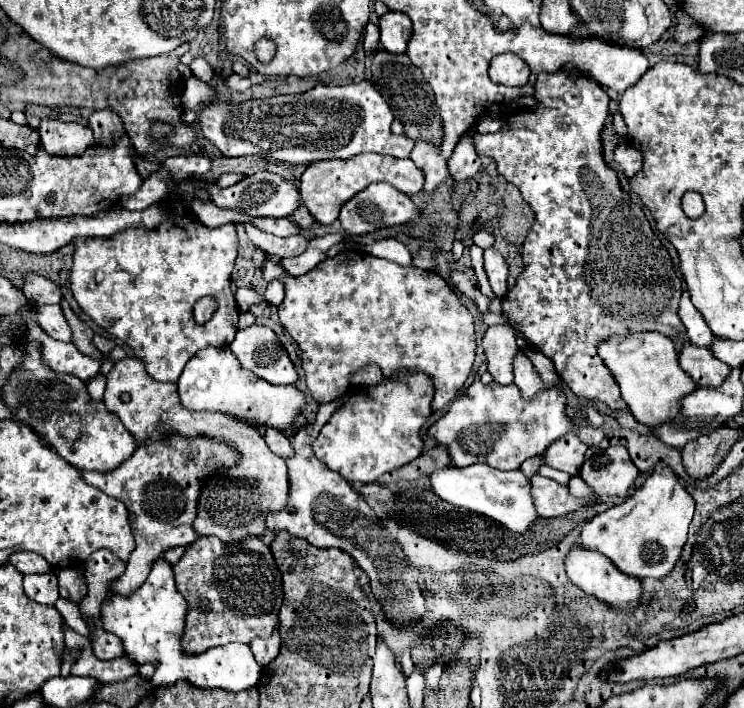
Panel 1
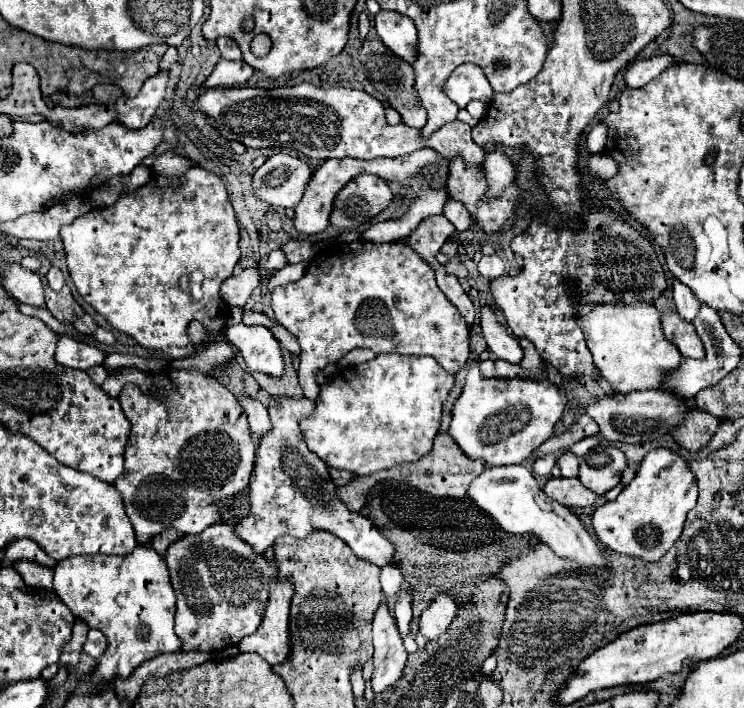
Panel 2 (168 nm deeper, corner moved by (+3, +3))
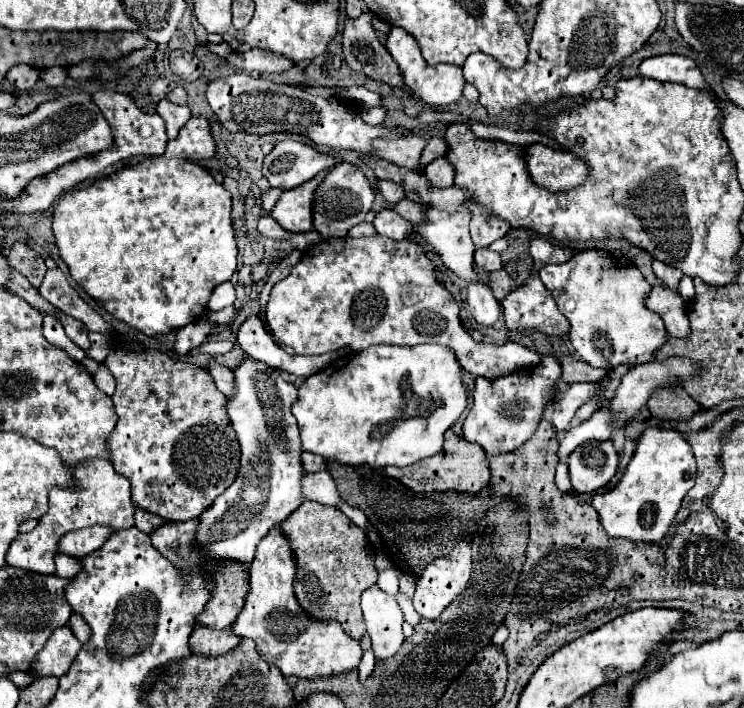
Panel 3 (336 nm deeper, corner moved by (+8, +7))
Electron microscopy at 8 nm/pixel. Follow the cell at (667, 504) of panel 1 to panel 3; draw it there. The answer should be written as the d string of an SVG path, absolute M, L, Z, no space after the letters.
M646 428L618 486L610 492L592 494L592 506L610 538L658 544L668 534L682 498L694 486L694 478L696 460L686 438L674 430Z

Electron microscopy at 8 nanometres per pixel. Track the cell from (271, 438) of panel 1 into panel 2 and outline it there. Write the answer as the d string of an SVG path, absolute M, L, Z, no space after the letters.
M239 396L237 402L241 404L241 408L245 410L247 418L249 418L249 426L253 430L253 434L261 436L265 432L271 430L271 424L269 424L269 414L267 414L267 408L259 402L259 400L253 400L249 396Z

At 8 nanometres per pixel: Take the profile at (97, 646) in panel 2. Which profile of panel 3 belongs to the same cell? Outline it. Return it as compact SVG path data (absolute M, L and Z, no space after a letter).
M72 614L70 628L72 628L74 636L76 636L76 638L78 638L82 644L86 644L86 642L88 642L88 638L92 636L92 630L90 630L90 626L88 626L84 620L80 620L80 616L76 616L76 614Z

